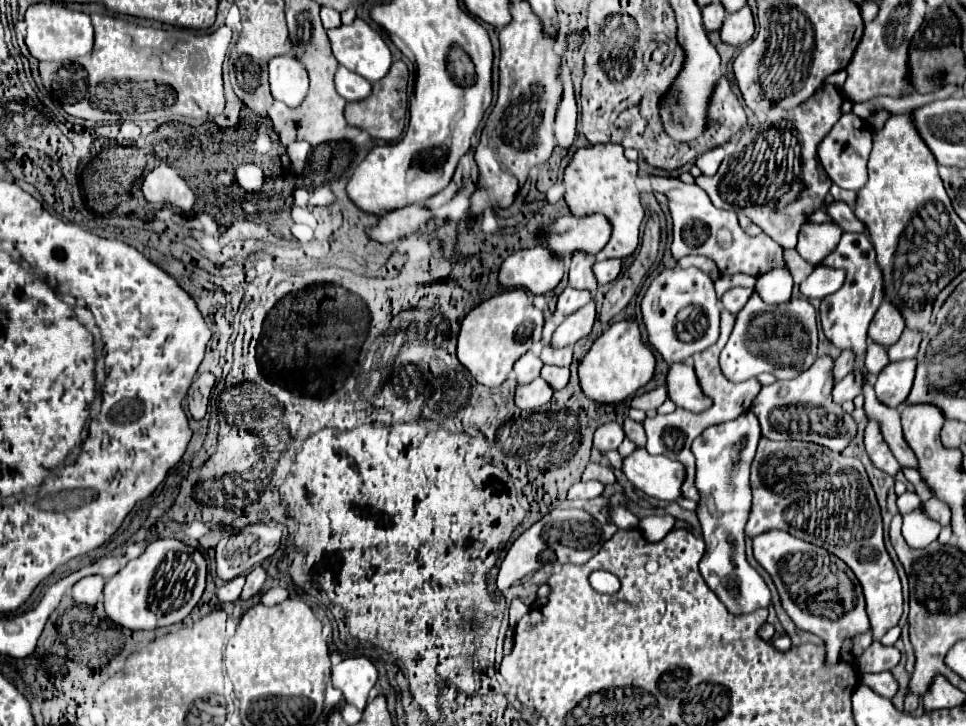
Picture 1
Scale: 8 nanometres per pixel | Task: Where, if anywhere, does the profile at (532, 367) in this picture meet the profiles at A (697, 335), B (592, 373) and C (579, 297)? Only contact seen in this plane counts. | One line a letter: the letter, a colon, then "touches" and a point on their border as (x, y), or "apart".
A: apart
B: apart
C: apart

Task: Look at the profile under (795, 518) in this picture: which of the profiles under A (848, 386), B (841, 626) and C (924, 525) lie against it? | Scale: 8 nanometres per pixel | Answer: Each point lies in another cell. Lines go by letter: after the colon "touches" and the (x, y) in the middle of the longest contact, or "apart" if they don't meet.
A: apart
B: touches (830, 553)
C: apart

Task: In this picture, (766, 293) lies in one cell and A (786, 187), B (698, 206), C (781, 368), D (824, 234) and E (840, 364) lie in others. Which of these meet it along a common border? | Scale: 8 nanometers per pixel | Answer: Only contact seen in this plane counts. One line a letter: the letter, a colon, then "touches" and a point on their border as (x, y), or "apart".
A: apart
B: touches (771, 269)
C: touches (769, 303)
D: apart
E: apart

